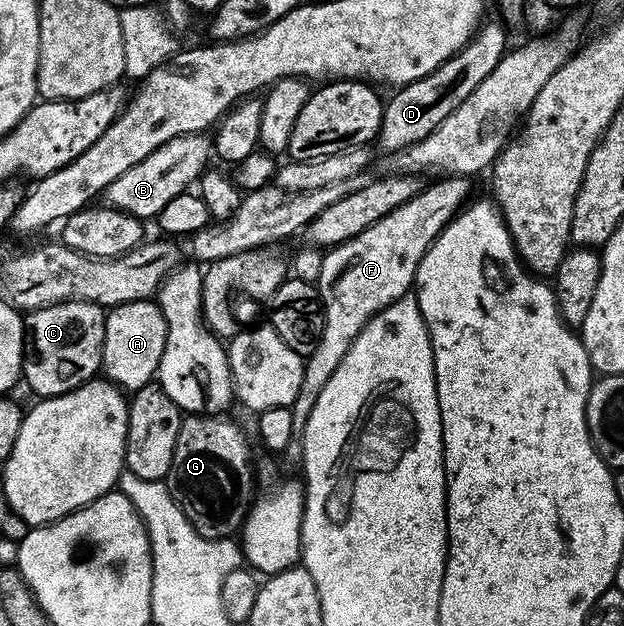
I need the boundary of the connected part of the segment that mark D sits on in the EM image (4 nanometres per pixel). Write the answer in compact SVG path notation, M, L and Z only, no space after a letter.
M498 20L490 21L479 26L474 37L459 53L441 63L429 75L396 88L392 92L395 94L386 98L377 145L388 149L388 154L391 155L398 153L400 149L407 149L413 143L425 139L425 135L429 135L437 127L441 127L443 120L449 116L449 111L454 111L458 105L465 103L471 92L477 91L477 83L481 83L481 79L485 79L485 75L489 75L489 71L497 67L509 48L508 30Z

